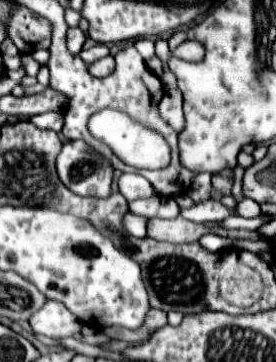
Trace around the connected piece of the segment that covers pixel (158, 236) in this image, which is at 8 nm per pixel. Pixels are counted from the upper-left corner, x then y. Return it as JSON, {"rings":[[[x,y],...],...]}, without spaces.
{"rings":[[[150,218],[148,220],[148,236],[154,240],[166,240],[166,242],[192,242],[198,240],[202,234],[222,234],[222,236],[232,236],[232,238],[260,238],[256,232],[246,232],[246,230],[220,230],[212,222],[206,224],[194,224],[184,218],[172,218],[172,220],[162,220],[162,218]]]}

